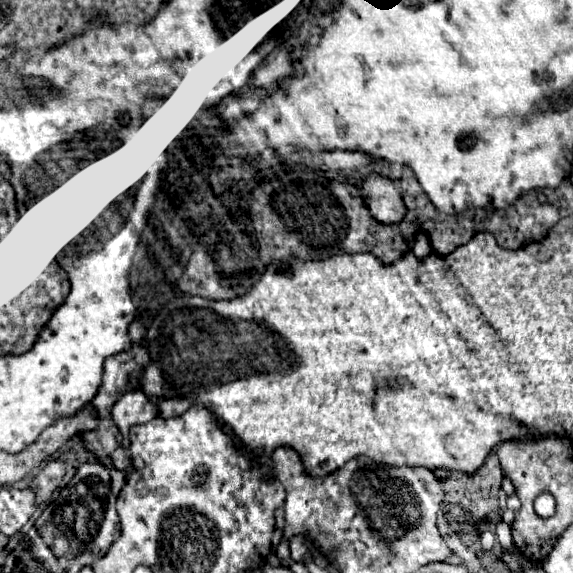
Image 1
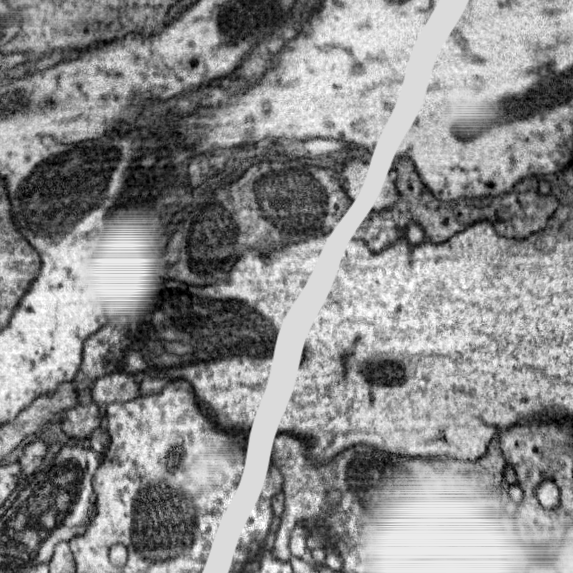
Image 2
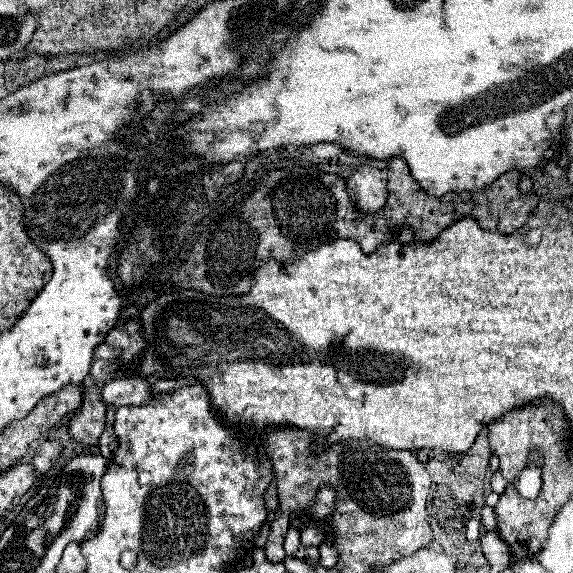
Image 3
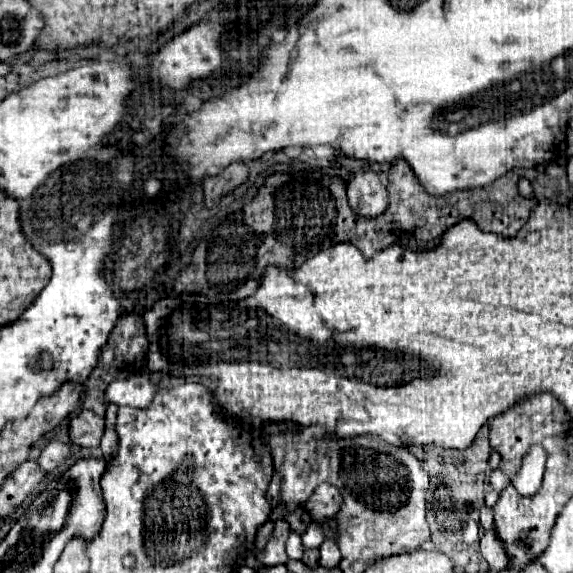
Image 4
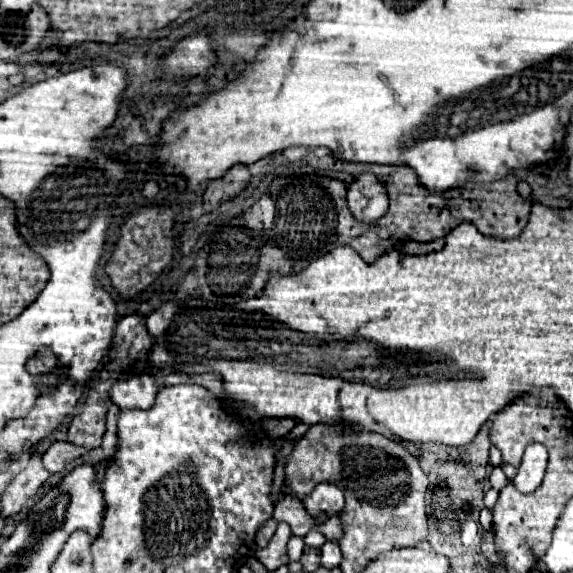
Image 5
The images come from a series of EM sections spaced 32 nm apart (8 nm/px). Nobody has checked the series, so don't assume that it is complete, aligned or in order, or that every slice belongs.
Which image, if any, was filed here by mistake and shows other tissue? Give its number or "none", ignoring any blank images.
none

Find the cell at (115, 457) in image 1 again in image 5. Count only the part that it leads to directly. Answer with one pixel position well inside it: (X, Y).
(110, 444)

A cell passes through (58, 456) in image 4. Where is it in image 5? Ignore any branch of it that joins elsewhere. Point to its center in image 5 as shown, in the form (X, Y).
(60, 453)

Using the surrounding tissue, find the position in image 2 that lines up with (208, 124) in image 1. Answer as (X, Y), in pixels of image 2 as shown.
(192, 111)

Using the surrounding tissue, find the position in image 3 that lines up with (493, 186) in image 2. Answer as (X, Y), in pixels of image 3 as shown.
(476, 179)

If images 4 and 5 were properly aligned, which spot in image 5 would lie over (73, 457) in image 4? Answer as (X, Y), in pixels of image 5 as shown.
(73, 457)

